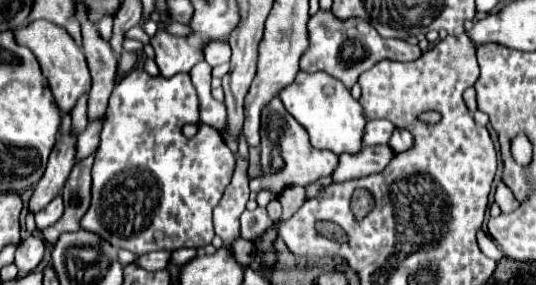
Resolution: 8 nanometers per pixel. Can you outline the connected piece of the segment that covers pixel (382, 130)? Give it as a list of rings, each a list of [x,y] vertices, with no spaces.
[[[298,72],[298,78],[294,80],[294,84],[290,84],[286,90],[282,90],[280,94],[282,104],[286,106],[286,110],[306,128],[306,132],[310,134],[310,142],[314,148],[318,150],[330,150],[334,154],[360,154],[364,144],[372,146],[372,144],[388,144],[394,124],[388,120],[372,120],[368,122],[368,118],[364,116],[364,108],[358,100],[354,100],[350,96],[350,90],[336,78],[332,78],[326,72],[316,72],[316,74],[306,74],[306,72]]]

